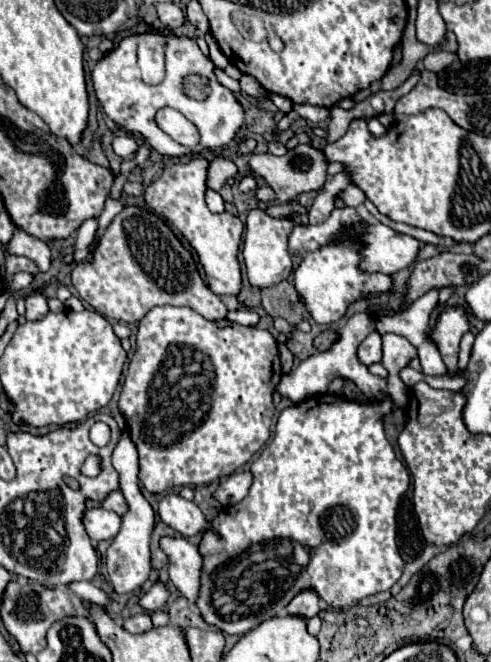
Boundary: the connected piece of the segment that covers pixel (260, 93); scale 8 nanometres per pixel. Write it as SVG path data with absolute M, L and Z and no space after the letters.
M245 74L239 84L241 84L241 90L243 90L245 94L255 96L255 98L267 98L267 96L265 96L265 90L261 88L261 84L259 84L253 76L247 76L247 74Z

